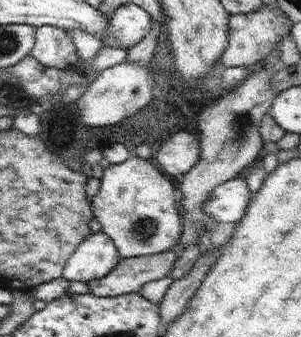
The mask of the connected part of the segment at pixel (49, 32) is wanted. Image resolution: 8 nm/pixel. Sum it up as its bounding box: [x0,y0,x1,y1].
[29,25,79,69]

